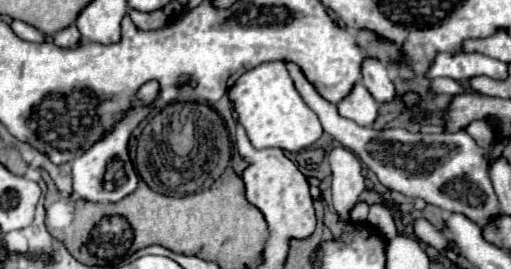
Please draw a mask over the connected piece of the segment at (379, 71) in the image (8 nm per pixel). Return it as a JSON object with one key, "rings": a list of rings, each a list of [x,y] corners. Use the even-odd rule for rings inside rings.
{"rings":[[[367,57],[363,61],[361,73],[363,73],[361,81],[369,89],[369,93],[375,97],[375,101],[393,101],[397,97],[395,87],[389,79],[389,73],[387,73],[385,65],[379,59]]]}

